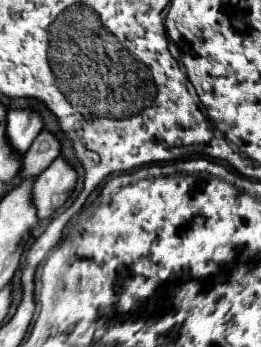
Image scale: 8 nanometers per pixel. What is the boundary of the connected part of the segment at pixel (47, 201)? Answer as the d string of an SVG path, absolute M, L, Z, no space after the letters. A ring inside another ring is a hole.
M57 157L33 185L33 201L37 205L39 217L51 217L69 199L77 185L77 171L65 157Z

